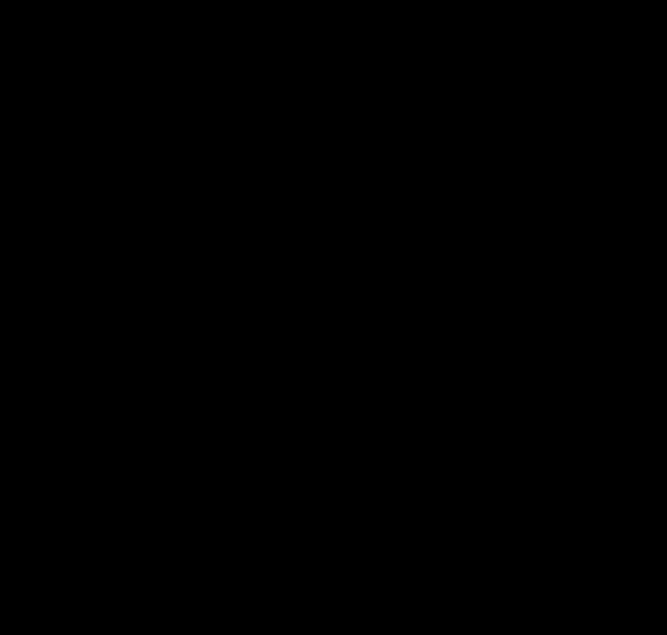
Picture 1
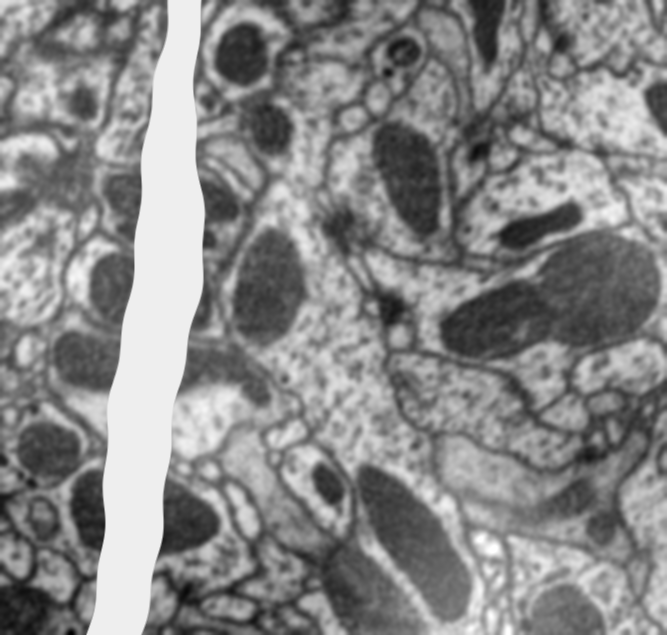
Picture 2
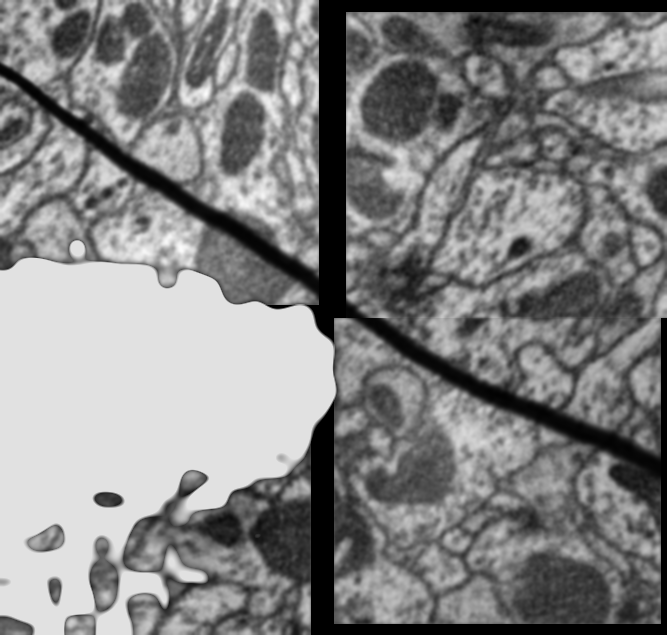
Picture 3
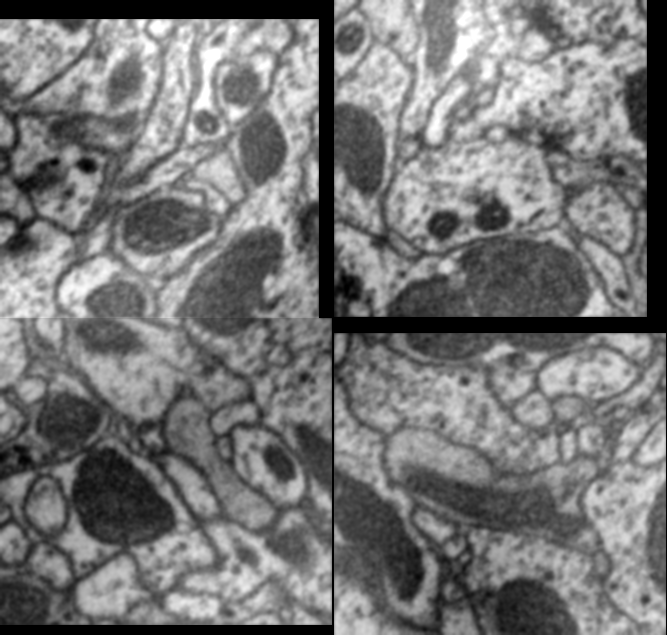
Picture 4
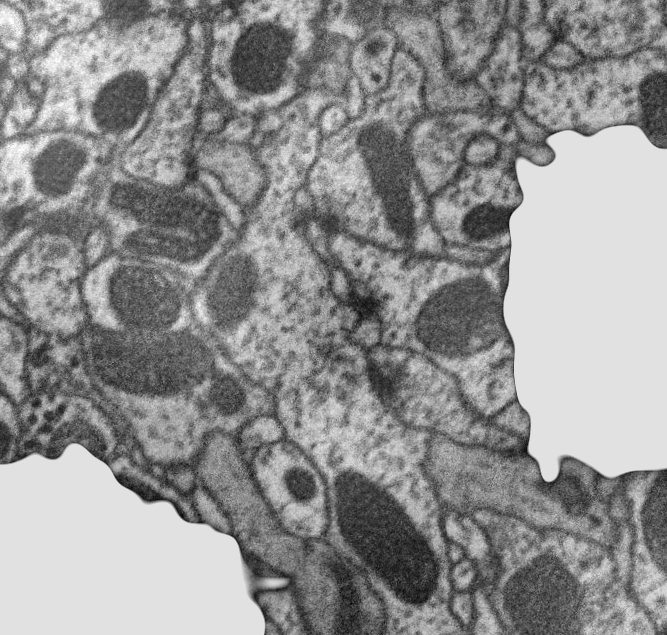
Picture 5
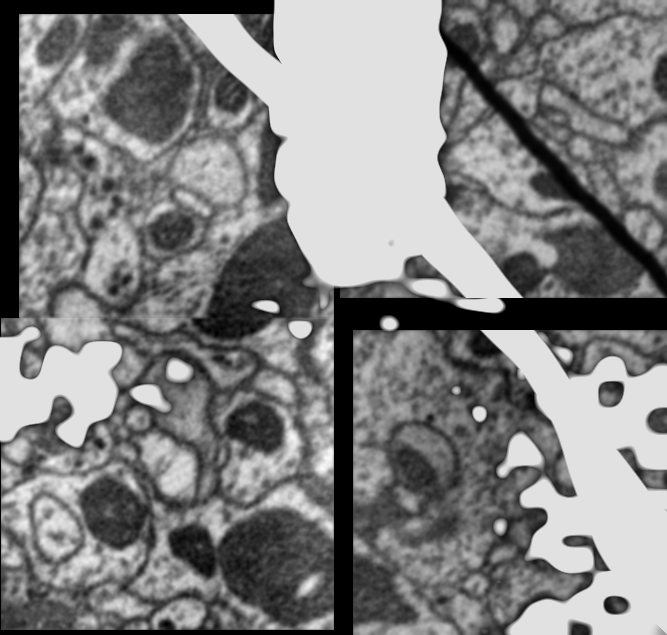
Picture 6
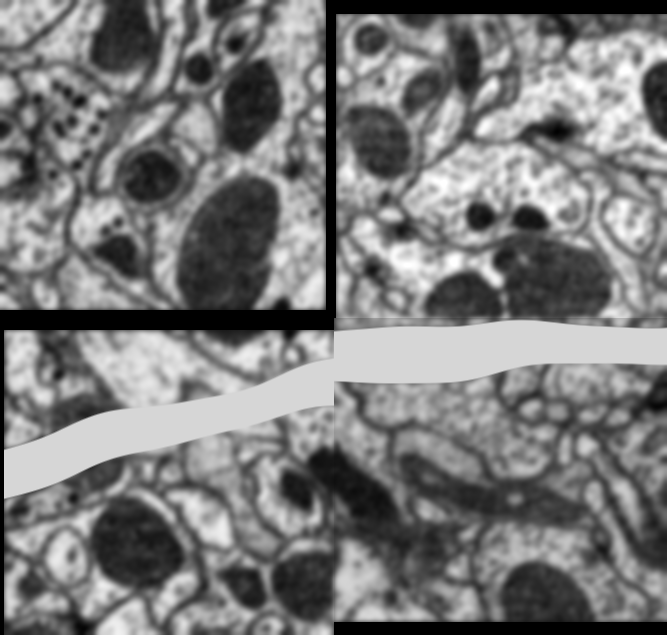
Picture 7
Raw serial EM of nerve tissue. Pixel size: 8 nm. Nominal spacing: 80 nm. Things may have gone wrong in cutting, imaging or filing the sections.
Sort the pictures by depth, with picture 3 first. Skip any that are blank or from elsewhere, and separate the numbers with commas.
3, 6, 7, 4, 2, 5

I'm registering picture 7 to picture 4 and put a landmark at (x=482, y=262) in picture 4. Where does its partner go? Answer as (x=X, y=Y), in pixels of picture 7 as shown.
(x=516, y=259)

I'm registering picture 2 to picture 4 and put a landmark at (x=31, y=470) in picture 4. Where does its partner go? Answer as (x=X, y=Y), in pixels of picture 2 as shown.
(x=23, y=490)

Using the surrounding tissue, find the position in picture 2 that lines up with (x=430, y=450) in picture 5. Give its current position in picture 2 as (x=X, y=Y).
(x=460, y=458)

